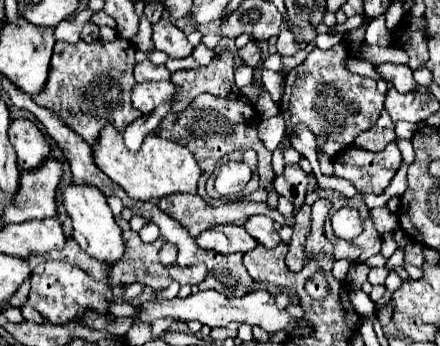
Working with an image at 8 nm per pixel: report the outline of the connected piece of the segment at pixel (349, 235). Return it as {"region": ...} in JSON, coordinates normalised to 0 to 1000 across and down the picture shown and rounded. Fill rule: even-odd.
{"region":[[[777,598],[773,610],[764,610],[755,621],[755,662],[764,685],[786,691],[786,697],[814,685],[823,673],[823,639],[814,627],[814,610],[795,598]]]}

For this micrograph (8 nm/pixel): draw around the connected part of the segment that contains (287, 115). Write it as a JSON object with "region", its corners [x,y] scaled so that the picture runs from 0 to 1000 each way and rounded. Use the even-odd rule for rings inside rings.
{"region":[[[786,118],[764,124],[745,147],[732,147],[723,136],[709,142],[700,153],[700,165],[691,171],[691,182],[682,182],[659,217],[650,217],[645,280],[636,292],[636,315],[641,315],[641,332],[655,355],[655,367],[691,355],[705,367],[705,379],[714,390],[723,390],[732,373],[750,373],[759,361],[782,367],[777,384],[755,384],[736,408],[736,442],[750,454],[759,454],[764,442],[773,442],[777,431],[800,419],[800,408],[809,402],[814,384],[841,373],[859,350],[868,309],[873,309],[873,275],[864,275],[855,263],[855,234],[841,223],[795,211],[782,194],[786,165],[791,165]],[[795,298],[818,303],[814,332],[795,332],[795,321],[791,321]]]}

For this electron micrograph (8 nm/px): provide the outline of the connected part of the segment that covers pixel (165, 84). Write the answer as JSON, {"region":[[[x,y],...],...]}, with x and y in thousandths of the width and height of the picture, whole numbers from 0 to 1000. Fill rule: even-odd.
{"region":[[[332,234],[332,240],[309,240],[300,257],[300,303],[318,327],[341,327],[350,321],[364,298],[373,292],[395,292],[405,251],[391,234]]]}

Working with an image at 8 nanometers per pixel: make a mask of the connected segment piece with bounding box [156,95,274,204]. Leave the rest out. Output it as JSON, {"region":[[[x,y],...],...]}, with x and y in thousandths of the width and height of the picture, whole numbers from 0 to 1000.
{"region":[[[455,275],[450,303],[441,303],[441,292],[427,303],[427,315],[409,332],[382,327],[373,338],[373,350],[364,355],[355,390],[386,402],[395,413],[409,413],[418,425],[427,425],[436,436],[436,448],[445,454],[450,477],[459,483],[459,506],[450,523],[448,558],[475,590],[475,566],[468,555],[468,526],[473,512],[486,494],[486,465],[500,465],[500,454],[509,454],[514,442],[532,436],[532,431],[577,431],[586,448],[586,512],[591,512],[591,540],[577,558],[559,569],[559,578],[580,584],[605,584],[605,546],[600,535],[623,512],[618,500],[618,442],[595,419],[595,408],[586,402],[586,367],[591,355],[591,332],[586,321],[550,292],[523,292],[523,286],[500,286],[486,275]]]}

